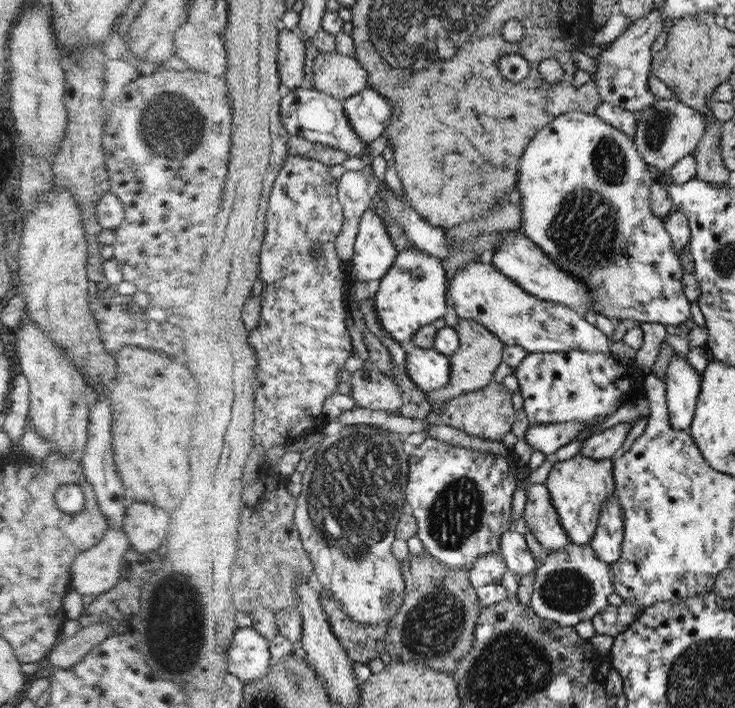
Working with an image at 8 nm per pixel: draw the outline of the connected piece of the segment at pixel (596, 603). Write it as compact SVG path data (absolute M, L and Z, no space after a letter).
M569 542L564 548L544 555L542 566L534 574L529 606L545 620L575 627L582 620L594 619L609 605L608 596L615 592L614 585L611 566L595 555L590 544Z

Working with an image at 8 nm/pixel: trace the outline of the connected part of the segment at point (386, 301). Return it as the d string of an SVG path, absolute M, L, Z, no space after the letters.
M412 247L402 251L394 267L381 280L375 296L375 305L381 325L394 340L413 347L421 328L445 318L449 311L449 274L443 259L431 252Z

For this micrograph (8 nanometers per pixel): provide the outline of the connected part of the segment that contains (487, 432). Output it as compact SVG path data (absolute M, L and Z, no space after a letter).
M492 380L484 388L454 397L445 406L439 420L468 435L502 441L515 422L516 411L512 407L512 395L504 383Z

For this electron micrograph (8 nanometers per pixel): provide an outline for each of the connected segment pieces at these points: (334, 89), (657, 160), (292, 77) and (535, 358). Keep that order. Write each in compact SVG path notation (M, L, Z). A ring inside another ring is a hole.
M320 52L314 60L313 72L315 88L342 101L371 87L370 72L354 55Z
M658 99L653 110L647 108L634 113L636 132L632 136L633 140L640 144L640 152L644 152L643 159L656 166L660 172L671 170L678 160L693 154L703 138L707 123L703 114L677 100Z
M284 29L279 37L280 72L283 84L291 90L305 86L306 42L299 31Z
M571 350L568 352L528 353L514 369L519 384L519 392L524 399L523 406L532 424L556 424L563 422L583 422L596 424L597 418L610 416L623 402L632 402L626 396L628 390L640 392L640 384L628 382L628 367L614 359L611 353Z

